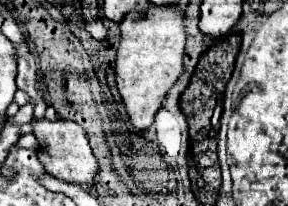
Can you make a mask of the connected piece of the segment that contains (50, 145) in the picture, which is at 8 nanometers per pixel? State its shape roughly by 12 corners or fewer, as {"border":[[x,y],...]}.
{"border":[[32,119],[46,173],[94,185],[96,157],[70,119]]}

